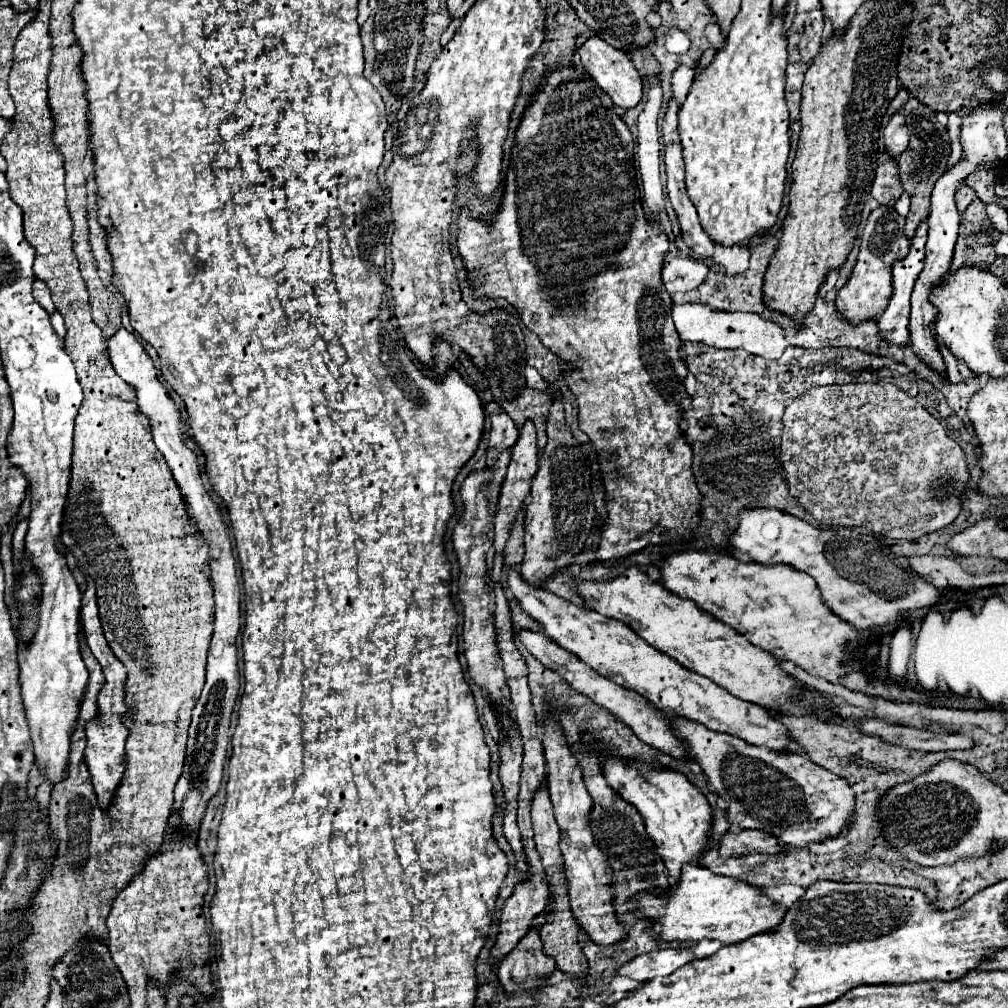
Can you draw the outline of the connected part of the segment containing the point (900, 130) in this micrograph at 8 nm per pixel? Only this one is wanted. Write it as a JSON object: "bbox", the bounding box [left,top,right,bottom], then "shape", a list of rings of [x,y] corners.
{"bbox":[885,112,909,158],"shape":[[[901,112],[893,114],[885,128],[885,150],[889,158],[897,158],[909,146],[909,130],[905,126],[905,116]]]}

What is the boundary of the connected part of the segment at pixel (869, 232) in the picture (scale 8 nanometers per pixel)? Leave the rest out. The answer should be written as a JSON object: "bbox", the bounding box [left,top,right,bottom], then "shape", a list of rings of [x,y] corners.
{"bbox":[835,206,909,324],"shape":[[[879,206],[871,212],[867,226],[863,230],[863,242],[861,242],[861,250],[853,274],[849,282],[839,290],[835,300],[839,314],[845,316],[845,320],[849,320],[851,324],[861,324],[865,320],[877,318],[885,310],[885,304],[893,294],[891,292],[893,260],[901,260],[901,256],[909,252],[909,240],[903,228],[905,228],[905,218],[899,216],[891,206]]]}

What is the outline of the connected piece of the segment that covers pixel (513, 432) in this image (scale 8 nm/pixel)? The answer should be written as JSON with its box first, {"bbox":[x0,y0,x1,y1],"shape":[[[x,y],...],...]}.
{"bbox":[487,410,519,468],"shape":[[[503,410],[489,414],[489,422],[491,422],[491,432],[489,432],[487,466],[491,468],[503,450],[513,448],[513,444],[519,438],[519,428],[513,424],[513,420]]]}

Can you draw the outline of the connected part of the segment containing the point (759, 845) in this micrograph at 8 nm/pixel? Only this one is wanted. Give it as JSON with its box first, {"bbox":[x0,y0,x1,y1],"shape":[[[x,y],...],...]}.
{"bbox":[719,830,785,858],"shape":[[[741,830],[741,832],[729,832],[723,836],[719,854],[723,858],[729,856],[743,856],[743,854],[781,854],[785,848],[779,844],[775,836],[769,836],[767,832],[757,832],[757,830]]]}

